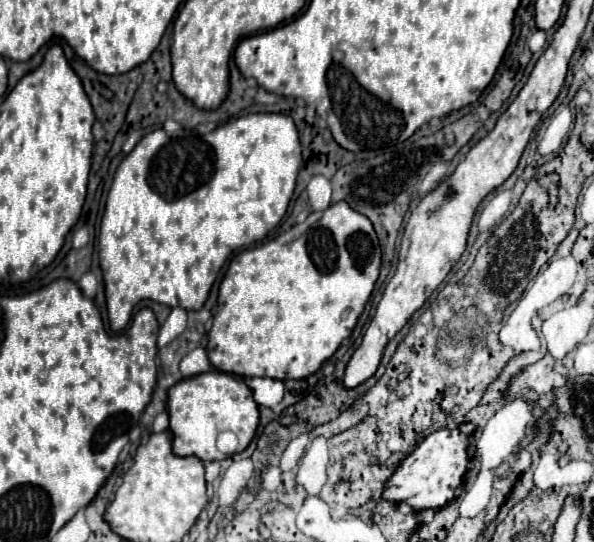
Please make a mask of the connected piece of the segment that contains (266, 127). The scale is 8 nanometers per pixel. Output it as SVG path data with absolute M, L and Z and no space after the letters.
M253 113L253 115L245 115L239 117L215 131L203 133L203 135L195 135L193 131L187 129L179 129L171 135L167 135L163 129L157 129L149 135L145 135L135 149L121 161L113 185L109 189L107 195L107 203L105 203L105 213L101 219L101 229L99 229L99 265L103 271L103 283L105 283L105 297L107 297L107 311L109 311L109 327L113 333L121 333L129 321L131 321L131 311L133 305L141 299L151 299L157 301L161 305L167 307L181 307L185 311L199 311L207 297L209 291L223 267L223 263L227 261L227 257L243 247L253 245L255 241L263 239L269 229L273 229L287 213L289 201L293 197L293 189L295 189L295 179L299 173L299 167L303 164L302 147L299 143L299 135L295 129L295 123L291 117L287 115L277 115L277 113Z

